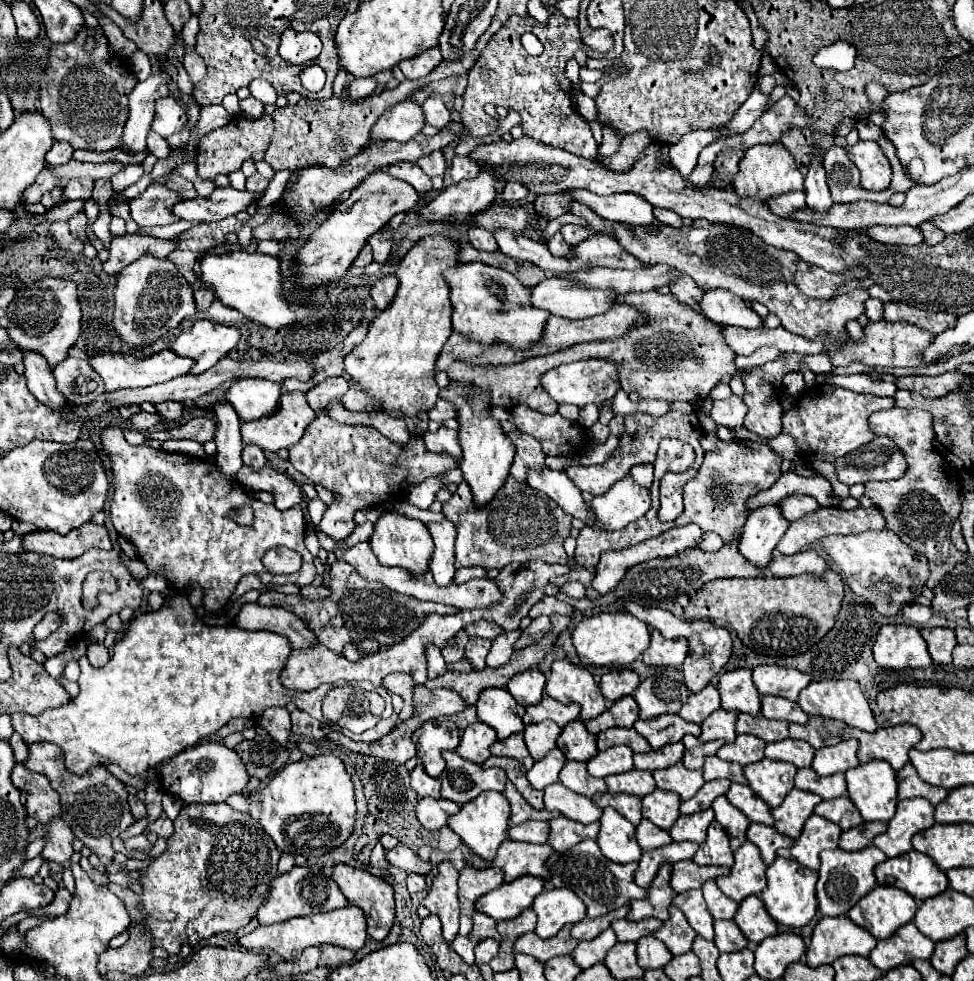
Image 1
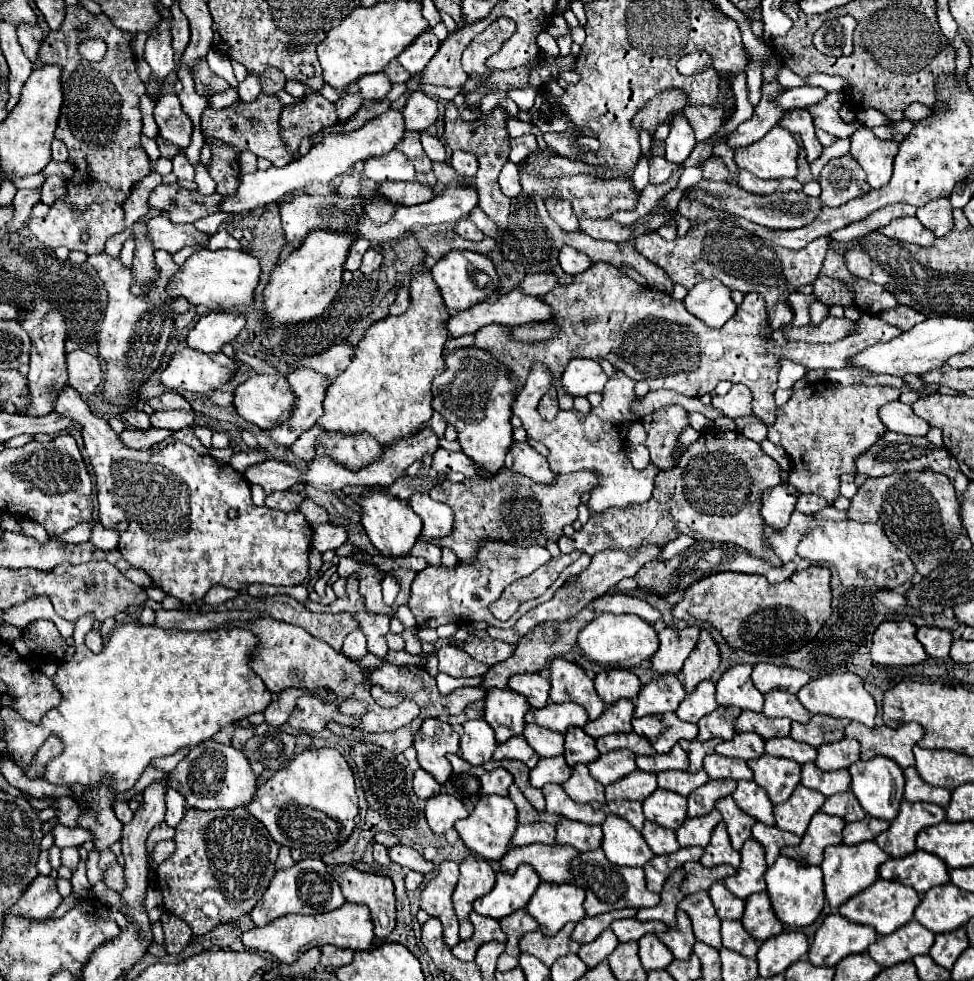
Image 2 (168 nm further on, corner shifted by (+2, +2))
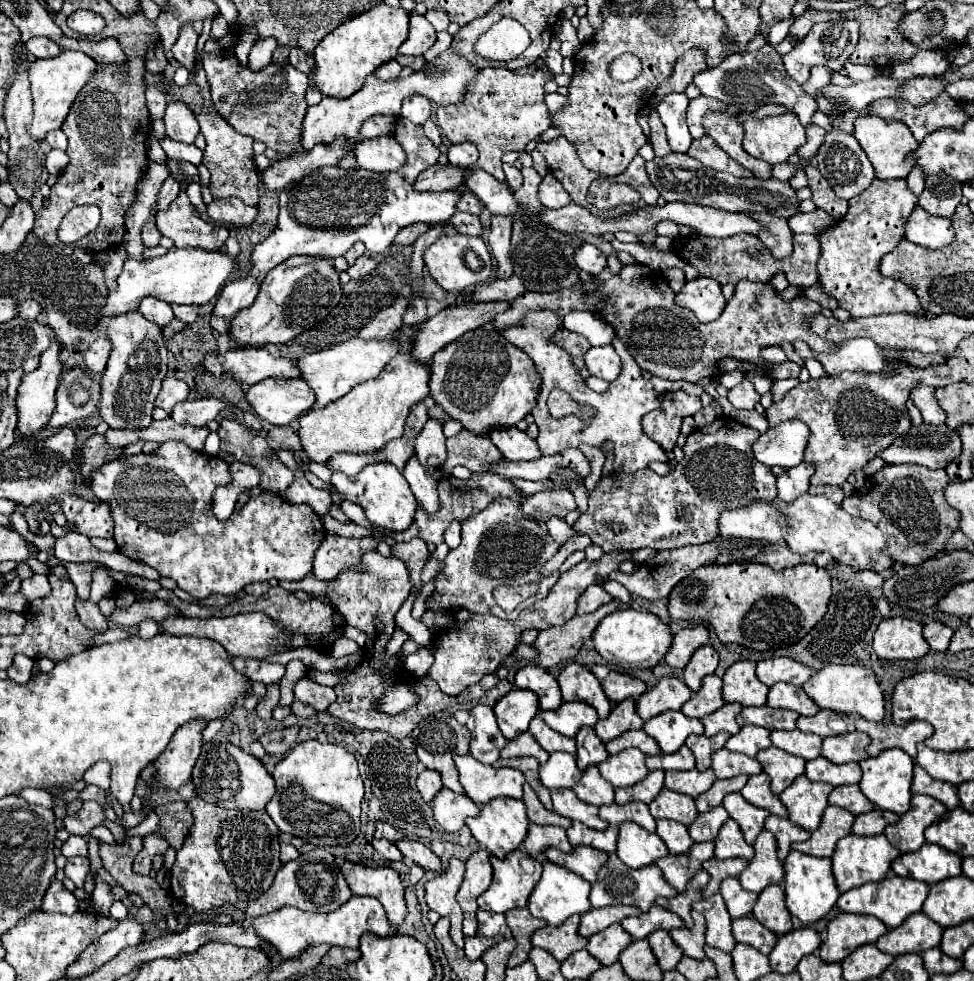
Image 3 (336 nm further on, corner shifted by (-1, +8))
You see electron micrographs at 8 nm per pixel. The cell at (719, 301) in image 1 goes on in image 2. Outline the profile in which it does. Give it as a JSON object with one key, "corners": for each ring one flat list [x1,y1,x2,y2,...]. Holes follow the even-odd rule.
{"corners":[[717,279,697,283,683,303,691,315,709,327,723,327,735,313,731,291]]}

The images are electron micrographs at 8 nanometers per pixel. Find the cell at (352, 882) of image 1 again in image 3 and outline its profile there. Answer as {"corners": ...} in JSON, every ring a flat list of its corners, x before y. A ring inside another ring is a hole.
{"corners":[[346,861,340,869,354,895,368,895,378,899,386,909,390,925,402,925,406,917,404,885,400,881,400,875,392,867,372,869]]}

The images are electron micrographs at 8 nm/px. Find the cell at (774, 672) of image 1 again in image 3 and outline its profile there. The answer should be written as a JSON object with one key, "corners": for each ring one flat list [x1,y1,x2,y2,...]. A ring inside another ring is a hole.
{"corners":[[774,657,774,659,760,661,756,667,756,675,768,687,772,687,778,681,804,685,812,677,812,669,790,657]]}

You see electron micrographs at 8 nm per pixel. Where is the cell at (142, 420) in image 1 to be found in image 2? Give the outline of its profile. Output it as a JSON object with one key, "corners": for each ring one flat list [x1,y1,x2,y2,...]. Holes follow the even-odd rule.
{"corners":[[153,411,151,415,151,427,179,431,189,425,193,425,193,411]]}

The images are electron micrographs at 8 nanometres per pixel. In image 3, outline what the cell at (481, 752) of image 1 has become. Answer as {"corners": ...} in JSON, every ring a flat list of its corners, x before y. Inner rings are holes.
{"corners":[[474,705,470,709,470,719,466,727,472,733,472,743,470,743,470,755,478,759,480,763,492,765,494,761,500,759,500,751,506,745,506,739,502,731,498,729,496,715,490,705]]}

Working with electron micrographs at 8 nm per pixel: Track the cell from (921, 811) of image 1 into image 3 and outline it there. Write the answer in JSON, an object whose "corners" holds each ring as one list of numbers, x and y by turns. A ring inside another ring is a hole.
{"corners":[[914,795,910,811,904,813,898,823,888,825,884,835,902,853,918,851,922,847,922,843,926,841,924,829,930,827,934,821,942,819,946,815,946,811,948,809,940,801,936,801,934,797]]}

